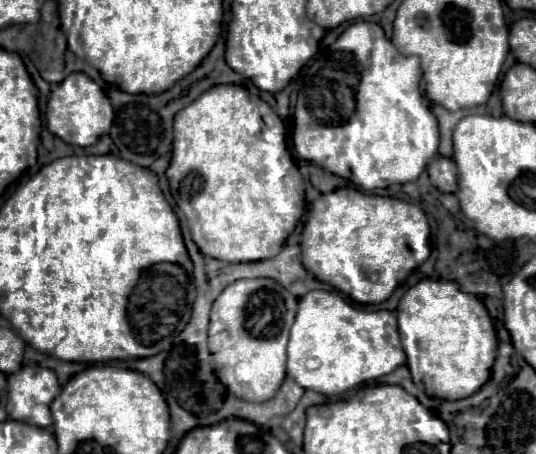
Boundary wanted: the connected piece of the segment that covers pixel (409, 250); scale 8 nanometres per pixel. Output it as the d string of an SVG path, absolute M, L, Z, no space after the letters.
M343 187L311 203L301 233L301 261L309 273L351 301L381 303L429 257L429 236L426 214L417 205Z

